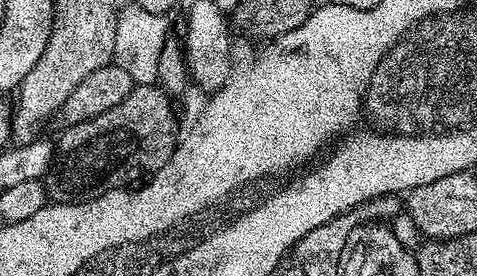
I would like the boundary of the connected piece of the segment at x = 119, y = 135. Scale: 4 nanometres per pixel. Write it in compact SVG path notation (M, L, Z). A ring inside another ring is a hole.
M156 83L138 84L119 106L111 106L111 110L87 122L68 125L61 141L56 141L53 162L43 180L48 199L55 204L80 204L82 200L94 200L108 192L128 189L160 170L179 144L177 116L169 100L172 100L170 93Z

